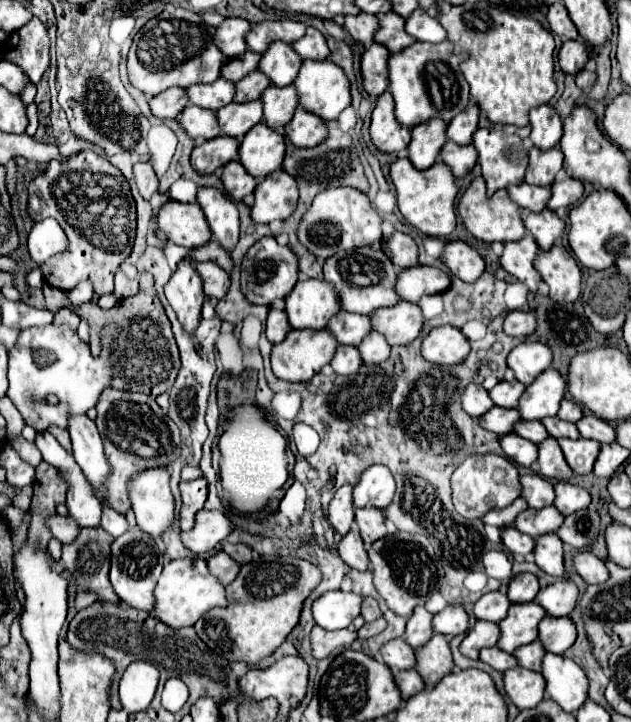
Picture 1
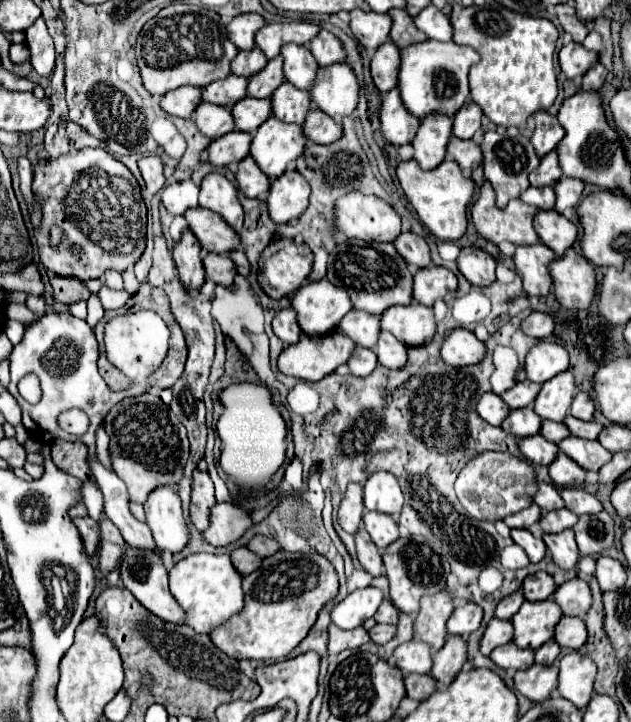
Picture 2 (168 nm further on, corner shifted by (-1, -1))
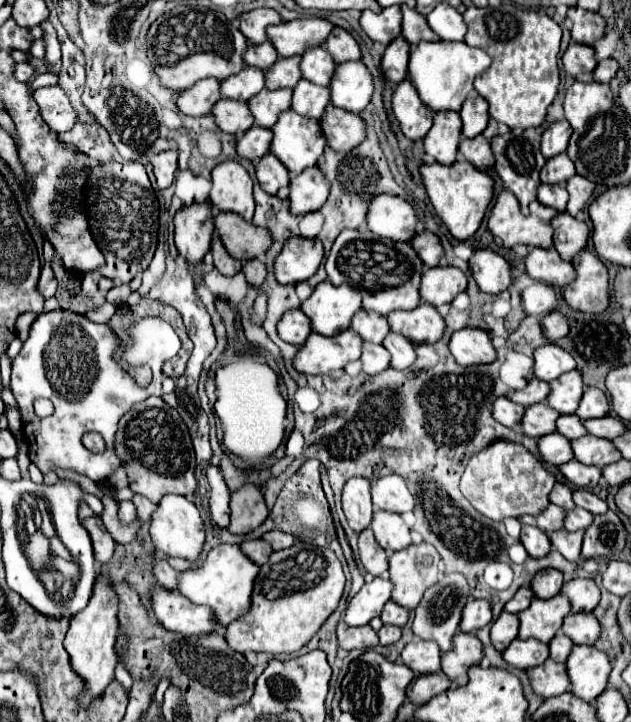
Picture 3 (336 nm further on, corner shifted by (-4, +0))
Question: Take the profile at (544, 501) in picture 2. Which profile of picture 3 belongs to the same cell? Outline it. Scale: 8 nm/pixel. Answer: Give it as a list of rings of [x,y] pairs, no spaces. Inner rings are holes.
[[[555,483],[553,491],[551,491],[551,495],[549,495],[549,501],[551,501],[553,505],[559,505],[559,507],[565,509],[565,511],[569,511],[569,509],[575,507],[575,503],[573,503],[573,499],[571,499],[571,489],[569,489],[567,485],[563,485],[563,483]]]

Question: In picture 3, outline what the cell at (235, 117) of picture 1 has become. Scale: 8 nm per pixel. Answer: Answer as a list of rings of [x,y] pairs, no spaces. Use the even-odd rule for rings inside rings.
[[[263,89],[255,97],[247,101],[249,111],[259,127],[271,127],[279,113],[287,111],[291,105],[291,89],[279,89],[279,91],[267,91]]]

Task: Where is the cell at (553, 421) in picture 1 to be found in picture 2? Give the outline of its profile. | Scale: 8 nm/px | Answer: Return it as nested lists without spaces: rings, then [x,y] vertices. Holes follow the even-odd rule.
[[[566,416],[566,418],[564,418],[564,424],[570,428],[572,436],[588,438],[588,440],[596,440],[598,434],[600,434],[602,428],[604,428],[604,426],[598,424],[598,422],[582,422],[582,420],[574,418],[574,416]]]

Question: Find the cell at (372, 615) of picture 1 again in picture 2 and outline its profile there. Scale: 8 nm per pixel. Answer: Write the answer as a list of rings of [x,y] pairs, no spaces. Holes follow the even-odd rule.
[[[384,600],[378,608],[378,612],[374,614],[374,620],[380,624],[398,624],[398,610],[394,608],[394,604],[390,600]]]

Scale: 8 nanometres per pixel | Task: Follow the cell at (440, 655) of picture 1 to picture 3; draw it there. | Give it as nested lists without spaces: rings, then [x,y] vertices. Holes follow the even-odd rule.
[[[457,633],[453,637],[453,649],[441,655],[441,669],[451,679],[453,685],[467,683],[467,671],[473,665],[479,665],[483,659],[481,641],[473,633]]]

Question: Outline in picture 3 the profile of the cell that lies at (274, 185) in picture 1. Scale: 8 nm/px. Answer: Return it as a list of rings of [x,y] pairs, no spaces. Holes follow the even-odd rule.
[[[309,167],[289,183],[289,211],[291,215],[305,215],[317,211],[329,195],[329,183],[319,167]]]

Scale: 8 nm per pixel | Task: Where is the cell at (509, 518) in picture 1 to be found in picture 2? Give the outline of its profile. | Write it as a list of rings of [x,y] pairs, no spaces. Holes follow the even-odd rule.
[[[532,504],[530,508],[526,508],[524,512],[518,512],[518,514],[512,514],[512,516],[506,516],[504,522],[510,526],[510,528],[530,528],[532,524],[536,524],[542,516],[542,510]]]

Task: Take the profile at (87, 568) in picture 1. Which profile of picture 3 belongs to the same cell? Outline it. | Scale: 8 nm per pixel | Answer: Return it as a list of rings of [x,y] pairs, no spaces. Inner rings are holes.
[[[131,501],[119,503],[119,521],[123,525],[129,525],[129,523],[133,523],[133,519],[135,519],[135,505]]]

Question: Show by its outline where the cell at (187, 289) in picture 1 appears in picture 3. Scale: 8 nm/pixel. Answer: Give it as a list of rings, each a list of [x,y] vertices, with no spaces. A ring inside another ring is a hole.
[[[193,203],[177,211],[175,247],[187,263],[197,265],[203,261],[205,253],[209,251],[211,233],[213,233],[213,213],[209,203],[201,203],[201,205]]]

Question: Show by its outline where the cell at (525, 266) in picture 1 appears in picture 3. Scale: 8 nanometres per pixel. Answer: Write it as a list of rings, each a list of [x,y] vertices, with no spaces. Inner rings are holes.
[[[553,247],[529,251],[525,257],[525,271],[531,279],[553,287],[567,287],[567,283],[575,279],[573,265],[563,261]]]

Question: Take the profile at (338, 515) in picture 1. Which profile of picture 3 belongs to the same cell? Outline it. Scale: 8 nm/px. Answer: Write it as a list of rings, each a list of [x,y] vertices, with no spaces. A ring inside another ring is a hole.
[[[363,477],[349,479],[343,487],[343,511],[355,533],[361,533],[371,523],[369,481]]]

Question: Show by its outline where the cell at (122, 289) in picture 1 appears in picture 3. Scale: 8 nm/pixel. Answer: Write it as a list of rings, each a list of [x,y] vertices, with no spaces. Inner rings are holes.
[[[115,285],[111,291],[107,291],[107,301],[113,303],[113,305],[123,305],[127,303],[127,297],[129,297],[129,285]]]

